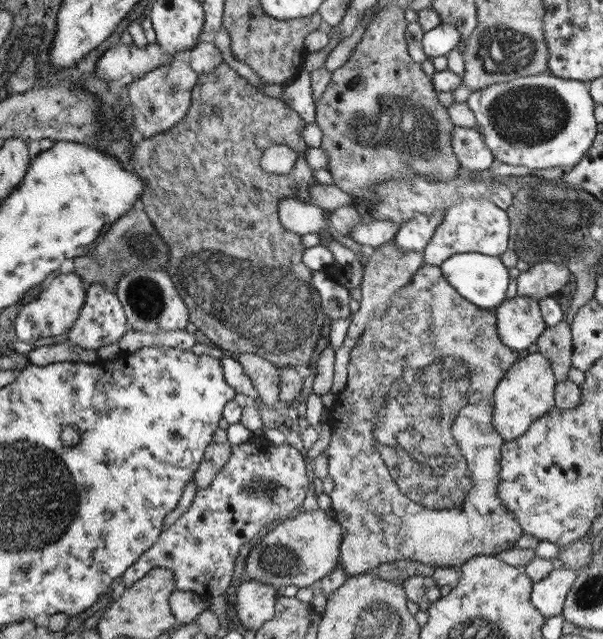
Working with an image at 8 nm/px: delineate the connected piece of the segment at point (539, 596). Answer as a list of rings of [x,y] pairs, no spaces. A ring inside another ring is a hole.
[[[554,567],[554,569],[550,569],[546,579],[532,585],[532,593],[530,593],[532,601],[530,603],[546,619],[562,617],[564,601],[566,601],[570,587],[574,585],[574,581],[576,581],[576,571]]]

